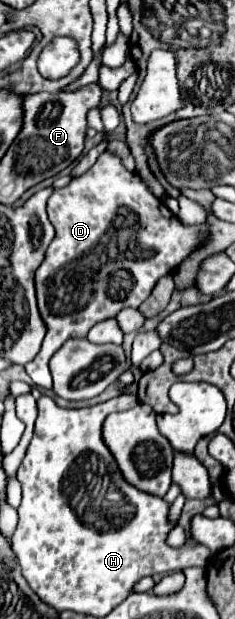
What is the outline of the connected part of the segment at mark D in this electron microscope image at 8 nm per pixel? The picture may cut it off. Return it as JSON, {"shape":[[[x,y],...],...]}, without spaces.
{"shape":[[[109,150],[85,174],[73,178],[65,188],[57,188],[49,198],[47,212],[57,234],[35,274],[47,336],[39,354],[25,366],[33,384],[41,388],[51,388],[49,358],[65,340],[87,336],[93,324],[117,316],[127,306],[139,308],[157,280],[173,274],[191,252],[199,250],[209,232],[209,224],[183,224],[153,196],[141,176],[129,172]]]}

